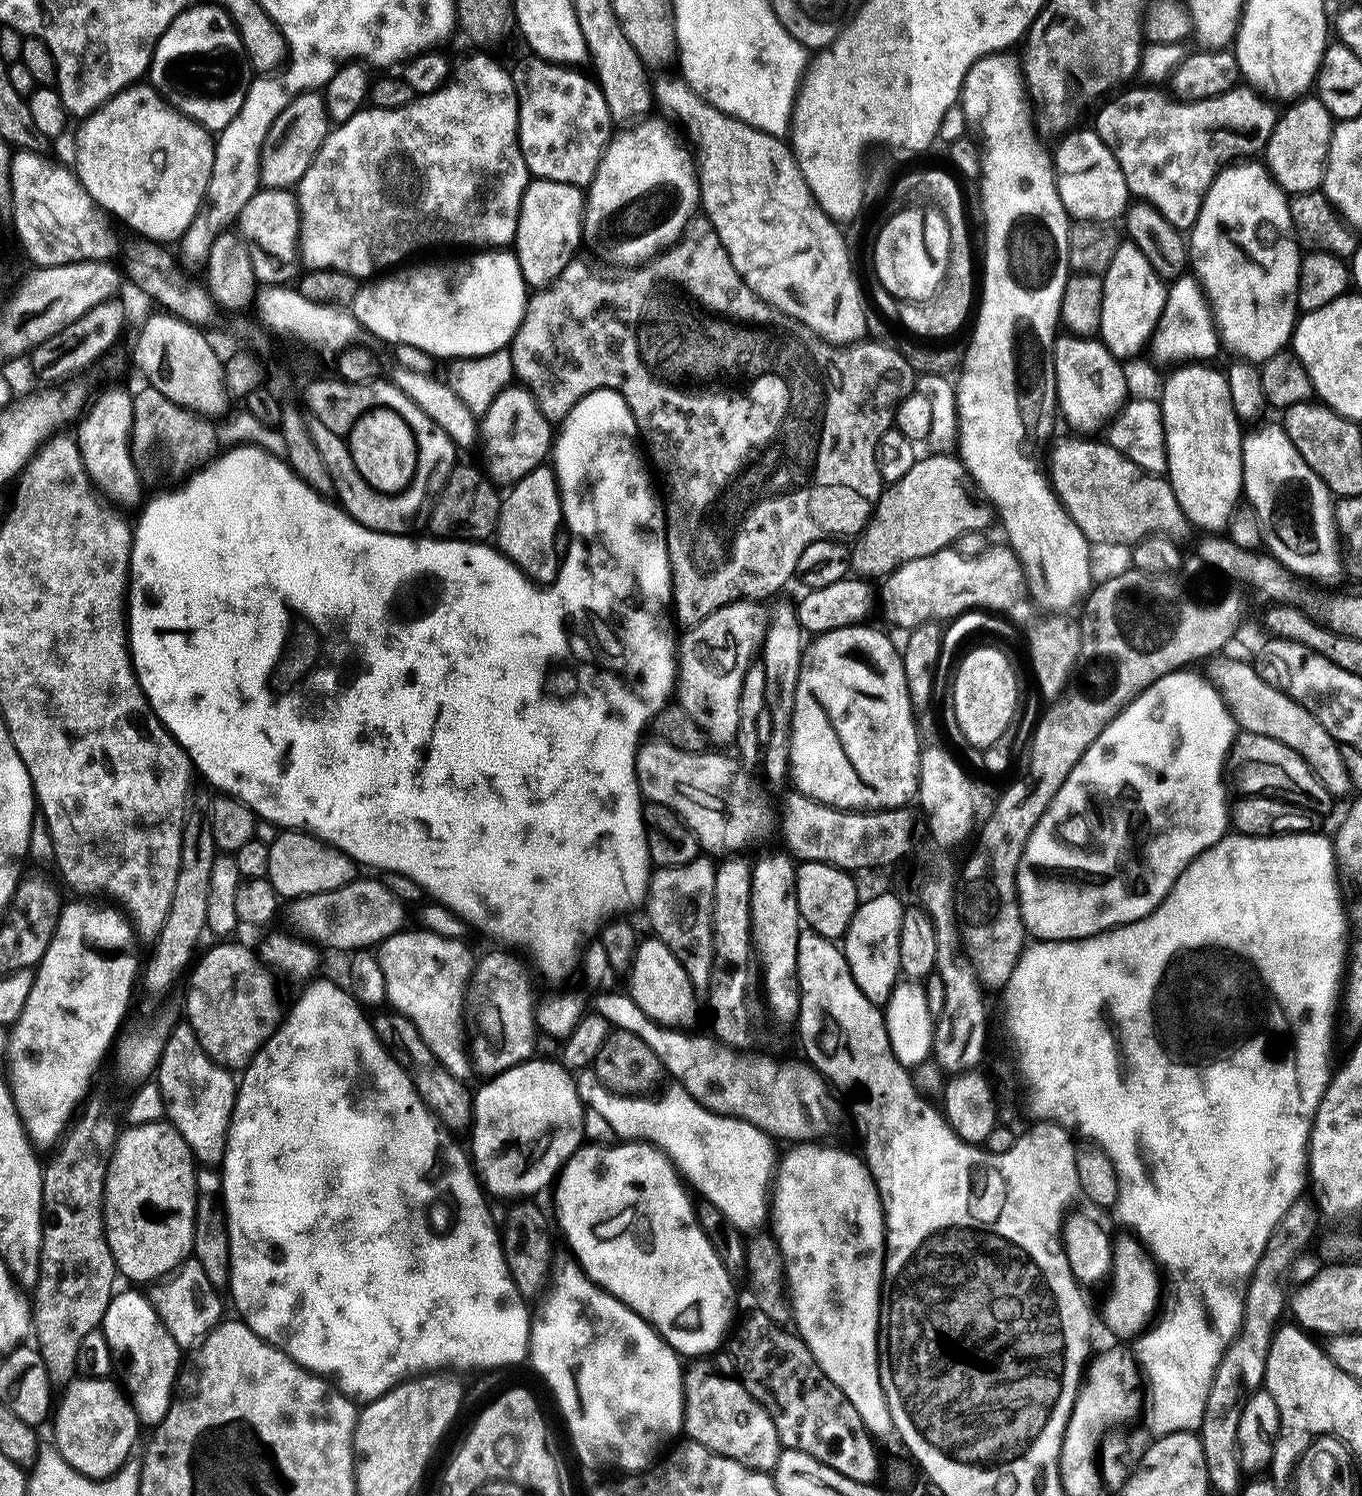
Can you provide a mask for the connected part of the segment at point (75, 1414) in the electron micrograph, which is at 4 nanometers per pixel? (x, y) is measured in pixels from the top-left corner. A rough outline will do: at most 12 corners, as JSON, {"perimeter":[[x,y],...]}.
{"perimeter":[[80,1378],[54,1412],[76,1472],[106,1480],[142,1425],[108,1378]]}

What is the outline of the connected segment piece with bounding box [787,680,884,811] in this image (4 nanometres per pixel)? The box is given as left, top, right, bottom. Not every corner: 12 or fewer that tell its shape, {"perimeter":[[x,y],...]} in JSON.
{"perimeter":[[798,680],[787,769],[840,811],[883,811],[816,692]]}

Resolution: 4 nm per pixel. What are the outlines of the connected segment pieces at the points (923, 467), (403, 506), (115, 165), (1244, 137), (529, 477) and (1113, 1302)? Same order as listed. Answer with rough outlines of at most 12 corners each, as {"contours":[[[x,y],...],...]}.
{"contours":[[[955,455],[917,459],[850,548],[857,577],[935,556],[994,512]],[[416,412],[416,469],[379,492],[350,466],[343,439],[324,461],[334,492],[371,532],[411,533],[458,463],[450,434]],[[137,82],[83,121],[75,175],[148,241],[201,211],[214,136]],[[1256,89],[1113,95],[1094,130],[1129,193],[1191,230],[1221,167],[1263,153]],[[535,468],[500,502],[494,540],[554,544],[555,471]],[[1135,1235],[1111,1245],[1104,1324],[1136,1338],[1160,1300],[1157,1261]]]}

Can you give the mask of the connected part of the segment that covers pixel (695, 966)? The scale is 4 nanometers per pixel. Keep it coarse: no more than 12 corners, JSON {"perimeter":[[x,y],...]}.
{"perimeter":[[657,867],[646,909],[688,977],[711,972],[716,867]]}

